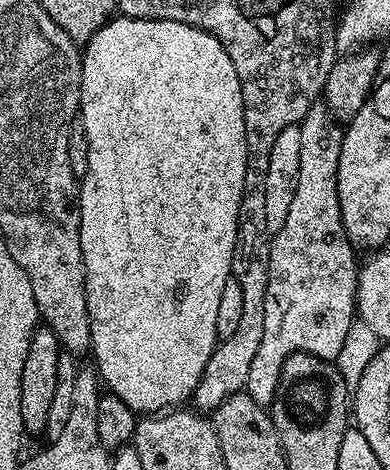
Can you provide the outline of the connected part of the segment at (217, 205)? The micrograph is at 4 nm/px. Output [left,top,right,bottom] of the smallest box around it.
[78,17,246,413]

